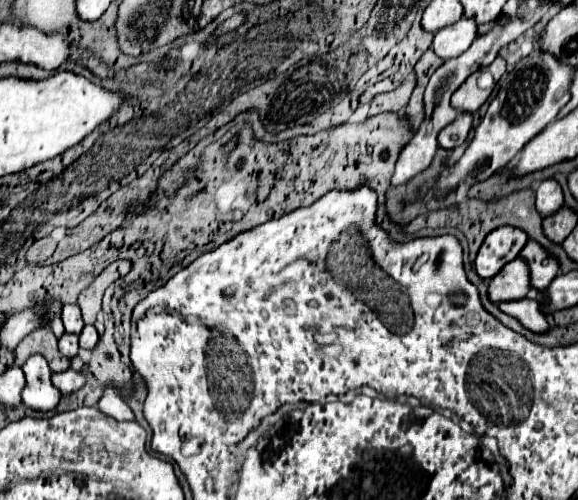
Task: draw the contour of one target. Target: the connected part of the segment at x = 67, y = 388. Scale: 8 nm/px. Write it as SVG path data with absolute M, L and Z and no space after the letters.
M68 369L68 371L62 371L62 373L54 373L52 383L60 389L60 393L74 393L86 383L86 377L80 371Z

